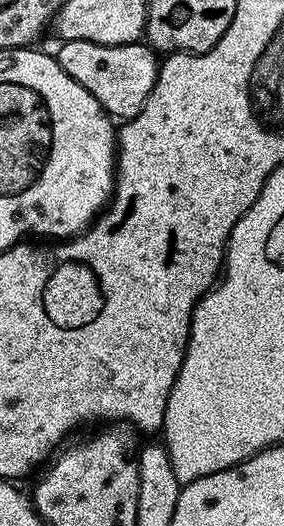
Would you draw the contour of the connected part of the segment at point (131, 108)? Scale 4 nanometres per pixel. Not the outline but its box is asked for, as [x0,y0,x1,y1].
[57,40,160,122]

